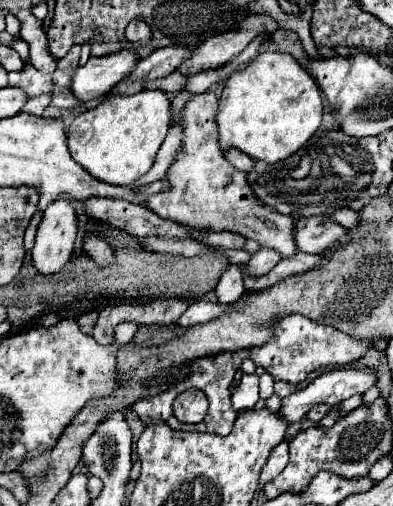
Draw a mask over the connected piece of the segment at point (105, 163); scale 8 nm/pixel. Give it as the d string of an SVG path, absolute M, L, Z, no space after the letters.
M143 90L125 98L111 98L101 102L97 108L81 112L69 126L69 152L75 162L79 162L91 176L119 186L129 186L153 166L155 156L163 144L171 120L171 100L161 90Z

